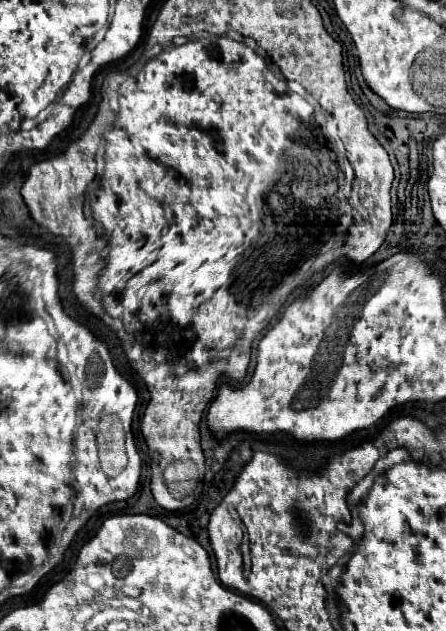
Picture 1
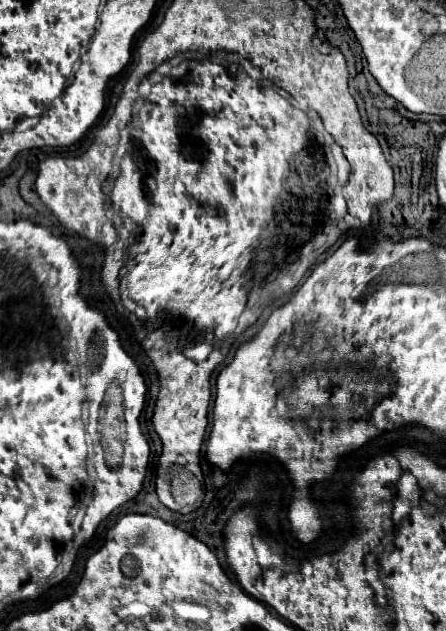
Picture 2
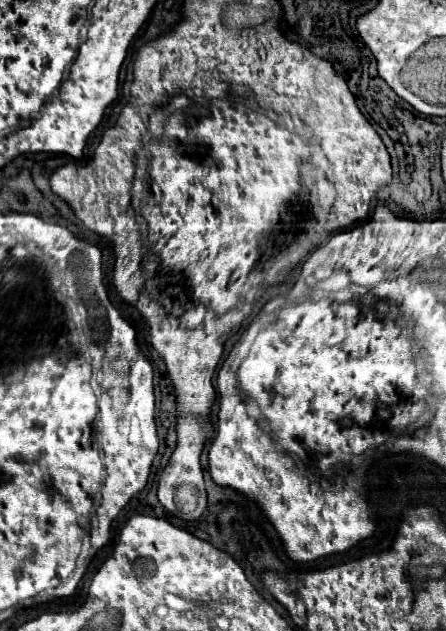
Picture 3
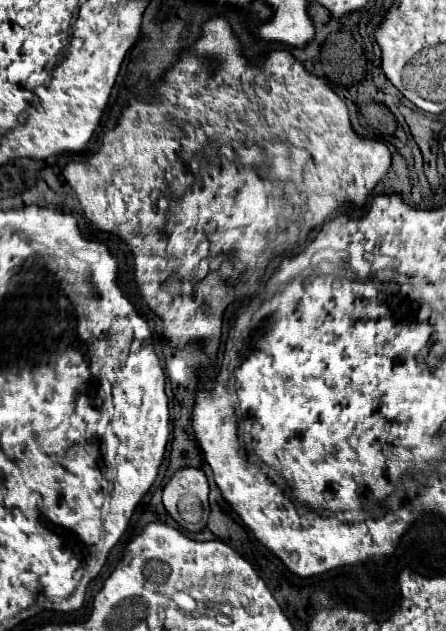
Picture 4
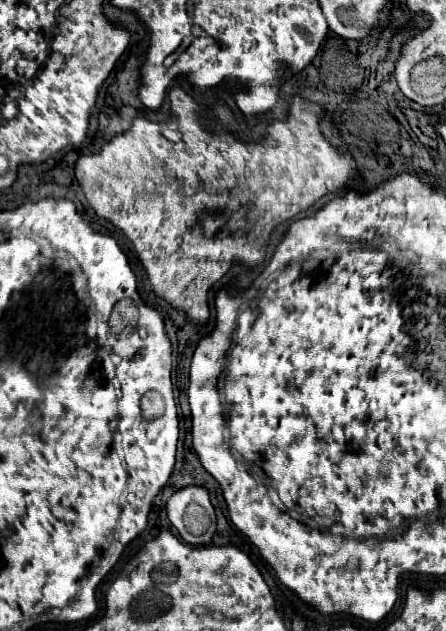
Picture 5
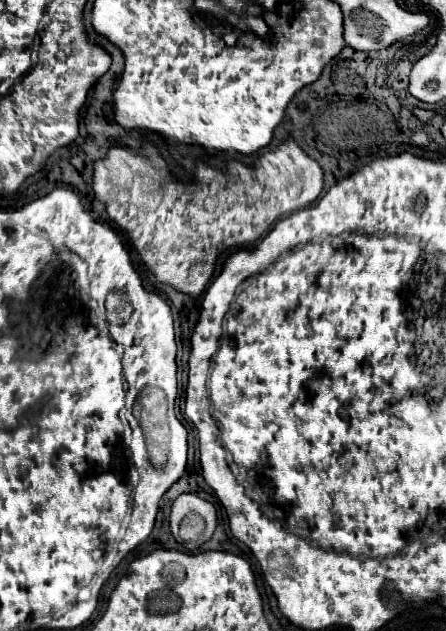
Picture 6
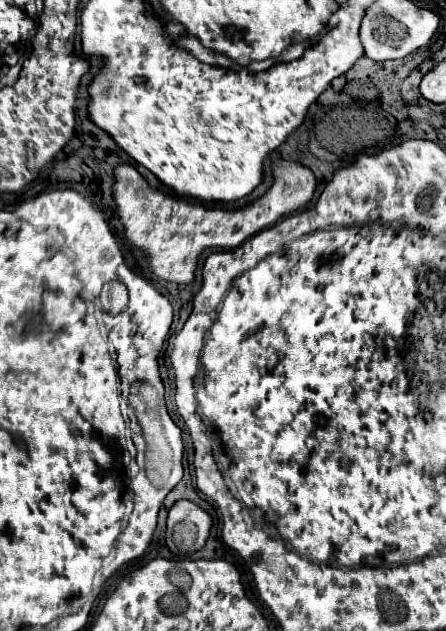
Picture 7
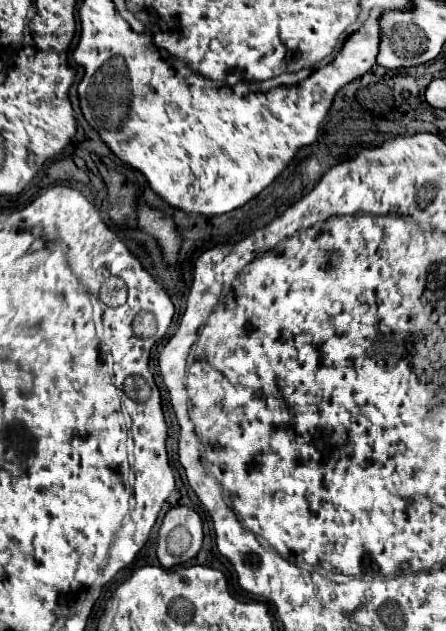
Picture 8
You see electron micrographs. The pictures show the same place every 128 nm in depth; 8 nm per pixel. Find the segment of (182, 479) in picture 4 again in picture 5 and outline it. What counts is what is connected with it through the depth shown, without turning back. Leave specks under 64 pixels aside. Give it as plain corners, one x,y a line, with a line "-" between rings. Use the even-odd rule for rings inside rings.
184,486
176,490
168,504
168,518
178,528
180,536
190,544
208,544
212,538
212,532
216,532
216,516
214,508
208,498
208,490
202,486
-
184,516
206,516
206,532
200,536
194,536
184,526

